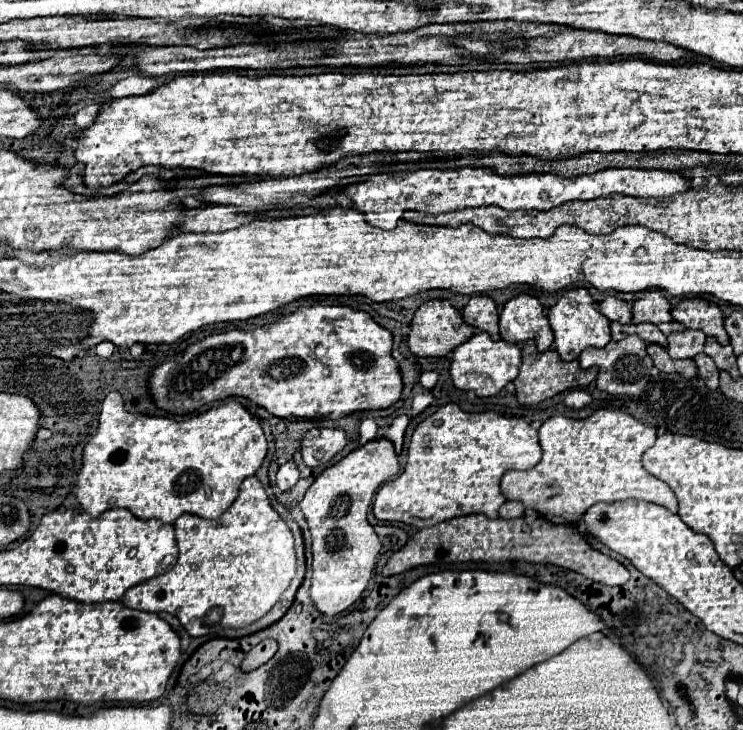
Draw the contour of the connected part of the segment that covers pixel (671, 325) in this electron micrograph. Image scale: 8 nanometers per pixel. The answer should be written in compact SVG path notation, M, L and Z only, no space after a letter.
M653 290L633 302L633 322L657 324L665 336L669 336L671 332L683 332L685 326L681 322L675 322L671 318L669 310L671 310L671 306L669 306L667 298L661 292Z

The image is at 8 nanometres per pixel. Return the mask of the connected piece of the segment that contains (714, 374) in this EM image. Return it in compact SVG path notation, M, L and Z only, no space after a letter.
M697 354L695 356L695 364L699 368L699 376L705 380L709 390L715 390L719 386L719 370L713 364L713 360L707 354Z

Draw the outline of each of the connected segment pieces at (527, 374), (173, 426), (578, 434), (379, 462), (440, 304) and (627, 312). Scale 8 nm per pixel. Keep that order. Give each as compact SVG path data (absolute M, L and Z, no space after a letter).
M525 342L523 344L523 364L519 370L519 376L513 380L515 388L517 388L517 400L523 406L531 406L531 404L539 404L547 398L553 398L555 394L569 390L569 388L585 388L591 380L595 380L597 376L597 368L589 368L583 370L579 366L579 362L563 362L559 358L559 354L555 350L547 350L547 352L537 352L533 342Z
M111 392L101 406L97 434L85 446L75 496L91 516L101 516L111 508L127 508L141 520L157 518L167 524L173 524L185 512L201 518L217 518L235 502L241 482L259 470L265 454L267 440L259 420L237 400L219 404L187 420L173 420L165 416L129 414L125 412L121 394Z
M601 408L595 410L585 420L575 420L561 414L551 416L539 428L539 442L543 448L541 462L525 472L517 472L517 470L505 472L501 478L501 492L507 500L519 500L525 504L525 508L531 508L539 514L561 518L565 522L575 522L593 504L621 502L621 500L645 500L651 504L665 506L669 512L677 514L677 498L673 496L671 488L665 482L651 476L641 464L643 452L655 444L655 438L657 438L657 430L653 426L645 426L621 410Z
M377 438L323 470L305 492L301 510L313 536L311 598L319 612L329 616L339 614L359 600L367 588L381 550L381 540L367 522L367 510L377 488L393 478L397 470L399 460L393 450L393 442L387 438Z
M429 300L417 308L413 322L411 322L407 344L415 356L441 358L441 356L447 356L459 344L467 342L473 334L475 334L475 328L465 324L465 320L461 318L461 312L455 310L447 300Z
M607 296L599 304L599 310L611 322L621 322L621 324L629 324L631 322L631 302L625 302L625 300L617 298L617 296Z

